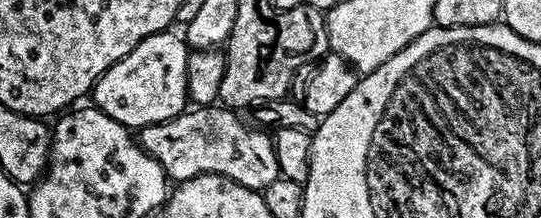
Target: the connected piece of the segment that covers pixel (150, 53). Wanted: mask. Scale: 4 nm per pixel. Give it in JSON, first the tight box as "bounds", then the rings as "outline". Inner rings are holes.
{"bounds":[89,29,189,129],"outline":[[[168,29],[165,31],[158,31],[149,37],[145,37],[132,51],[129,52],[128,55],[121,57],[121,61],[114,63],[104,75],[99,76],[99,80],[95,82],[95,86],[92,87],[89,92],[90,98],[95,98],[92,99],[94,106],[98,107],[100,111],[103,111],[109,117],[113,117],[113,121],[125,125],[128,129],[142,129],[149,125],[153,125],[154,123],[164,123],[173,117],[183,114],[189,103],[187,98],[187,56],[189,54],[189,48],[185,42],[184,36],[182,34],[174,35],[173,32],[174,30]]]}

